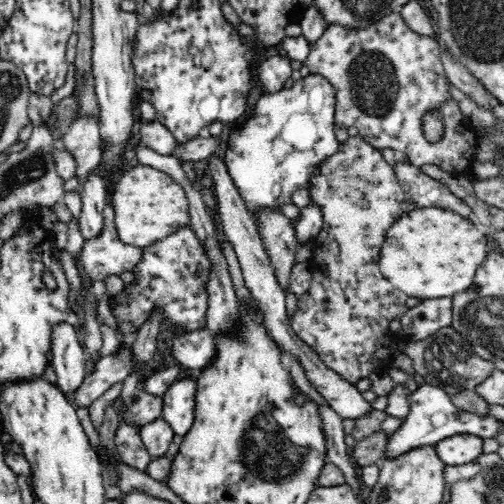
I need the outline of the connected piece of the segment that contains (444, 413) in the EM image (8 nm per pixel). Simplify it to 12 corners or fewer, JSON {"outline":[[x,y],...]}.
{"outline":[[419,380],[380,462],[455,434],[494,438],[502,421],[456,408]]}

